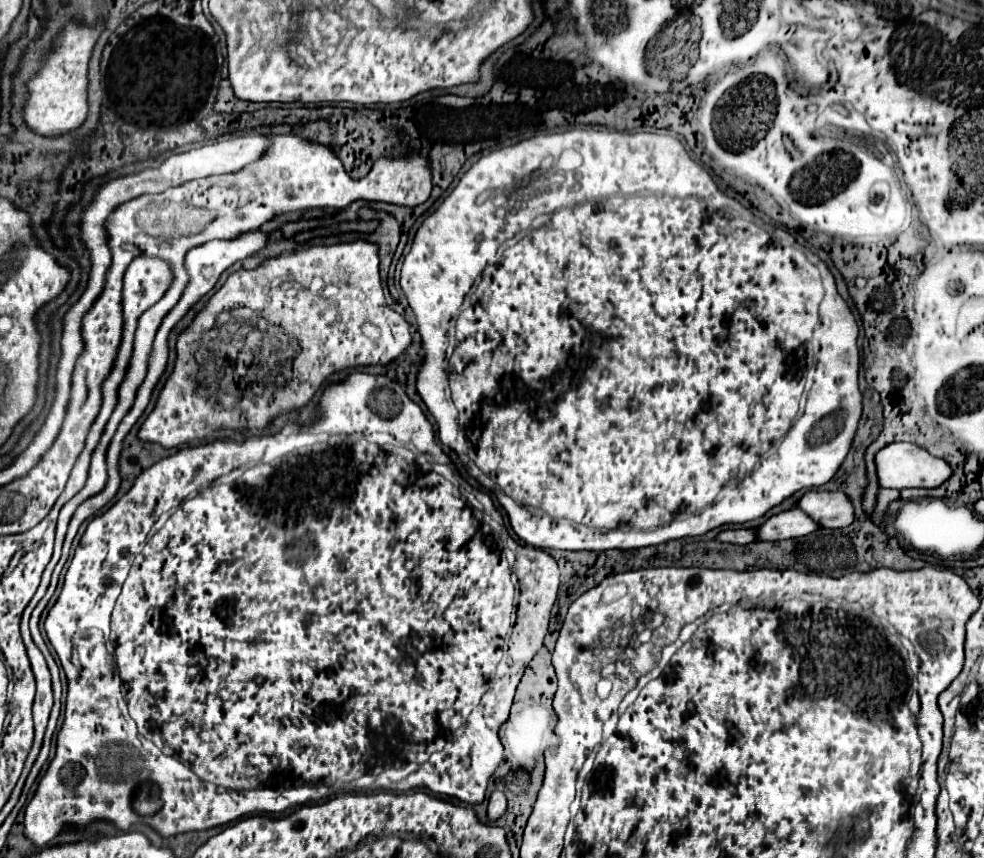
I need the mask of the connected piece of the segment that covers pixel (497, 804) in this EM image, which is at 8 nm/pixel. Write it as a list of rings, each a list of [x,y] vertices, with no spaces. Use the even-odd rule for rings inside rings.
[[[494,791],[490,795],[490,801],[488,801],[488,819],[490,821],[498,821],[508,809],[508,803],[506,803],[506,797],[502,791]]]

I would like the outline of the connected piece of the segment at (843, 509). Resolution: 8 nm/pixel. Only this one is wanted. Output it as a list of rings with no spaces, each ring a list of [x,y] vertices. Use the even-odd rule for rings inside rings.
[[[808,491],[796,507],[810,515],[820,527],[828,529],[848,527],[854,521],[852,503],[840,491]]]

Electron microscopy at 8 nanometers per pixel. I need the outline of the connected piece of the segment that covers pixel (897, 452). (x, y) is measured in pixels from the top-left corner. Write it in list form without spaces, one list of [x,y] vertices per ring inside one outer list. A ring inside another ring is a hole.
[[[894,441],[882,447],[876,457],[876,473],[880,487],[892,487],[892,489],[904,489],[904,487],[938,487],[950,477],[950,465],[938,457],[932,457],[928,451],[914,443],[906,441]]]

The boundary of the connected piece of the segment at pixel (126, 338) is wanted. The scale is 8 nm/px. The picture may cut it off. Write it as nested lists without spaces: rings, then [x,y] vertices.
[[[136,257],[128,269],[126,269],[126,275],[124,275],[124,283],[122,283],[122,313],[124,313],[124,325],[122,325],[122,339],[120,339],[120,349],[118,349],[118,355],[116,355],[116,361],[114,361],[114,367],[112,367],[112,373],[108,373],[108,377],[102,381],[102,405],[100,405],[100,413],[96,417],[96,421],[90,425],[90,431],[88,431],[88,437],[86,437],[86,445],[80,453],[80,457],[76,459],[76,473],[80,473],[80,465],[88,465],[90,463],[90,453],[94,451],[102,431],[104,431],[104,425],[118,401],[118,385],[124,377],[124,371],[128,367],[128,359],[130,359],[130,353],[132,353],[132,341],[134,341],[134,329],[136,329],[136,323],[138,323],[138,317],[150,307],[154,305],[162,295],[164,291],[168,289],[170,285],[170,269],[164,261],[160,259],[152,259],[152,257]]]

